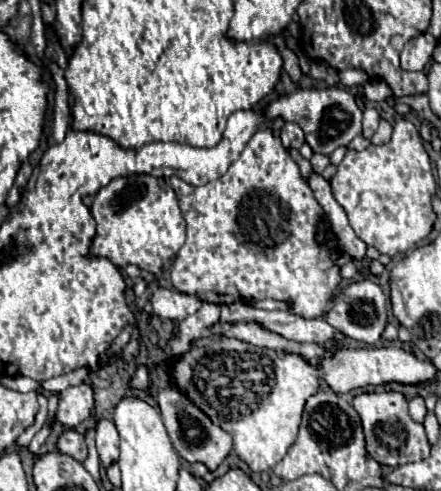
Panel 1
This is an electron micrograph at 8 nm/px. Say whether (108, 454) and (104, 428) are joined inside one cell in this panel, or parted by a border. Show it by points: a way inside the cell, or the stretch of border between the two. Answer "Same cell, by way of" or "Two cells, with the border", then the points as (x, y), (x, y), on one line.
Same cell, by way of (107, 449)

